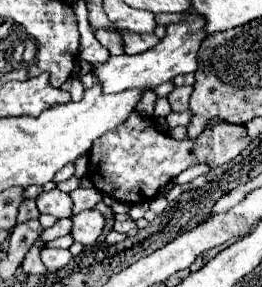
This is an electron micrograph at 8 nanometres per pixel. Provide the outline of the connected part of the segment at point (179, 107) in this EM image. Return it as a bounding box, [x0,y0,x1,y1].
[168,86,192,112]

